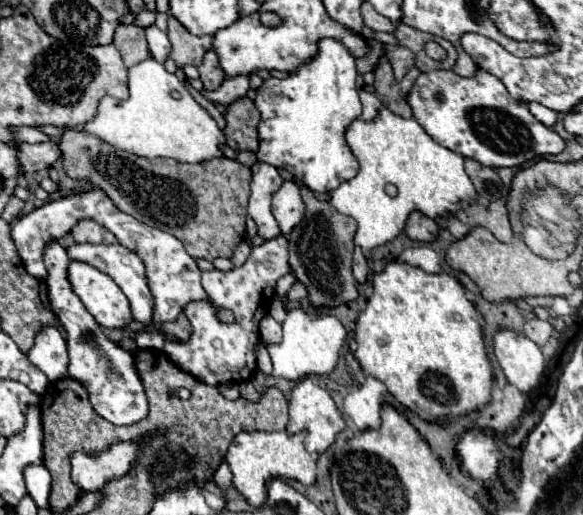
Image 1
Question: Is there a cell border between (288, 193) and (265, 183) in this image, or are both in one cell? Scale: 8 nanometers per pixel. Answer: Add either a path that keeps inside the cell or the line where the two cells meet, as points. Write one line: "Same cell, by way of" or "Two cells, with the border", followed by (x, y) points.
Two cells, with the border (281, 235), (279, 225), (272, 213), (272, 197), (286, 181)

